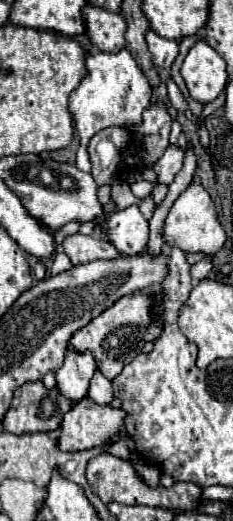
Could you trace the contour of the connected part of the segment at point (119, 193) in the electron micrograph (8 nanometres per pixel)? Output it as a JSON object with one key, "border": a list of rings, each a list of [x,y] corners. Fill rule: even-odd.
{"border":[[[113,183],[111,186],[111,199],[117,210],[123,210],[133,204],[138,205],[141,199],[135,197],[127,183]]]}

